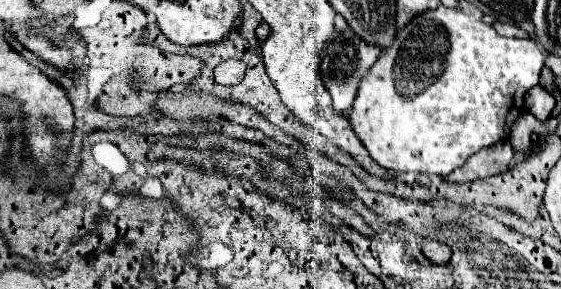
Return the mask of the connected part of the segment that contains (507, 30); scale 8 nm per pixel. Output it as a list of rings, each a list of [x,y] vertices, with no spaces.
[[[494,22],[492,28],[500,34],[500,36],[514,36],[514,38],[530,38],[524,30],[520,30],[514,24],[504,24],[504,22]]]

